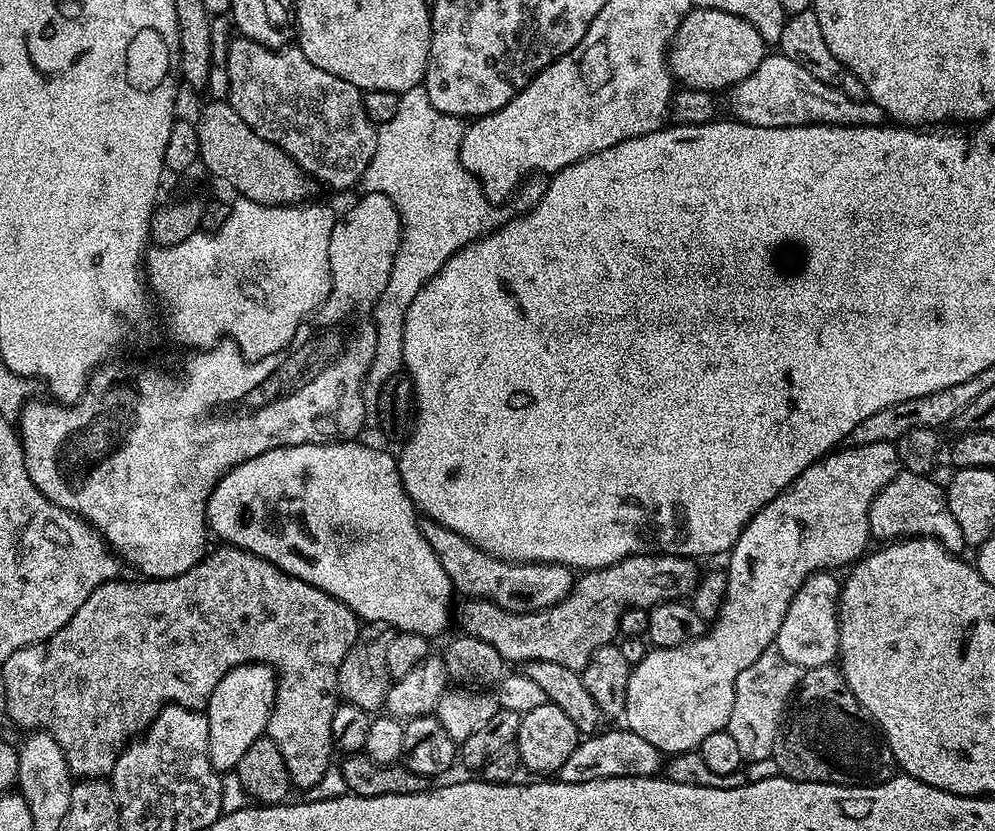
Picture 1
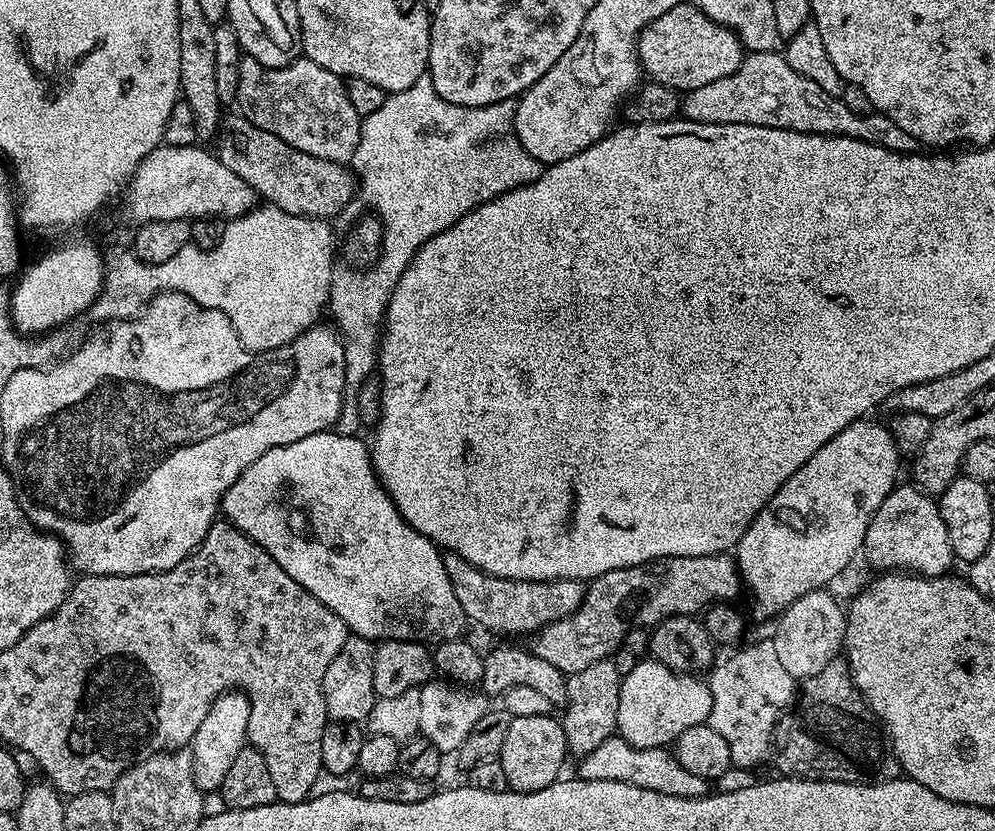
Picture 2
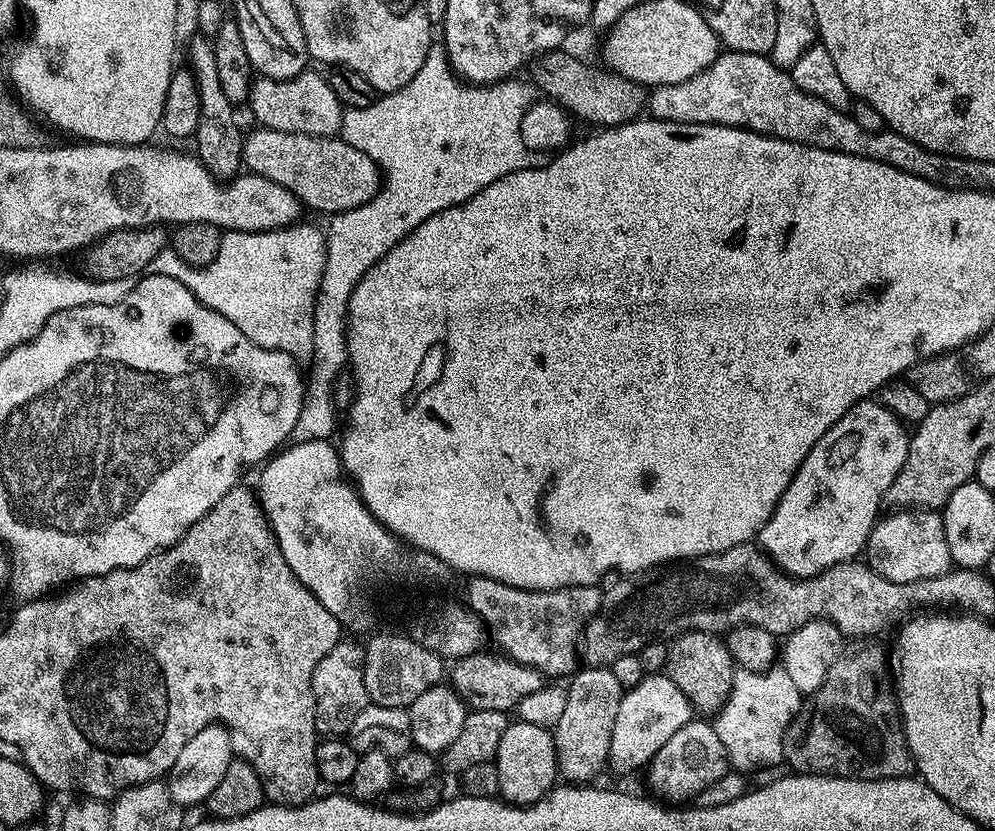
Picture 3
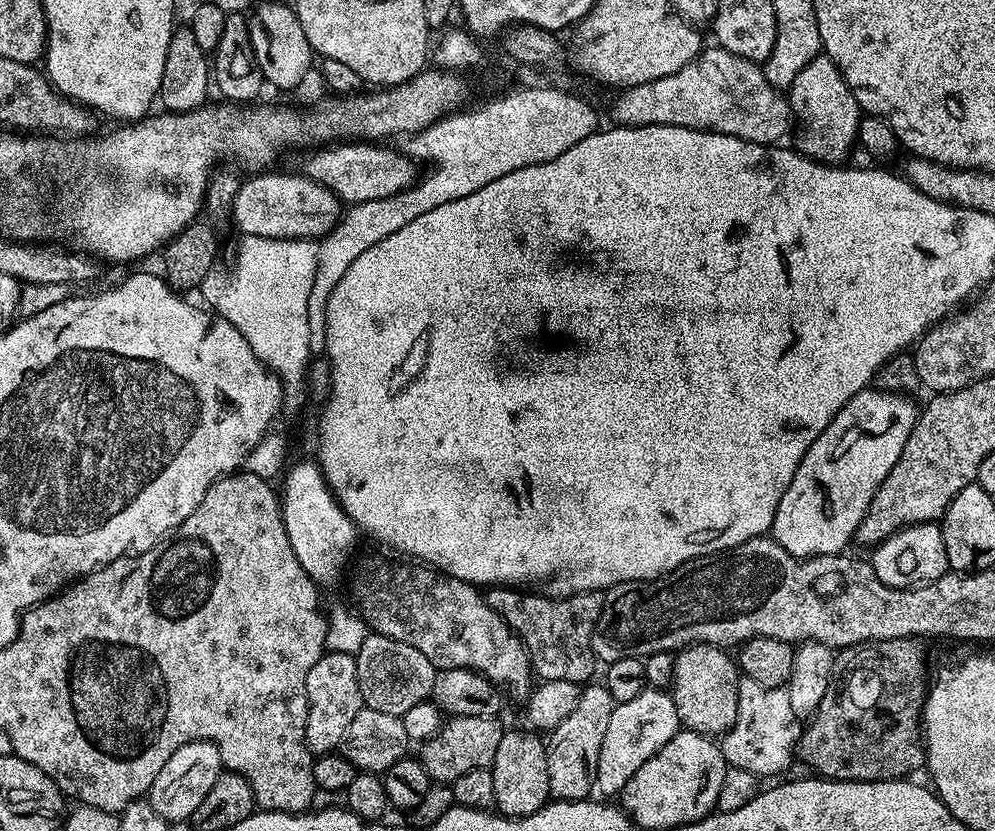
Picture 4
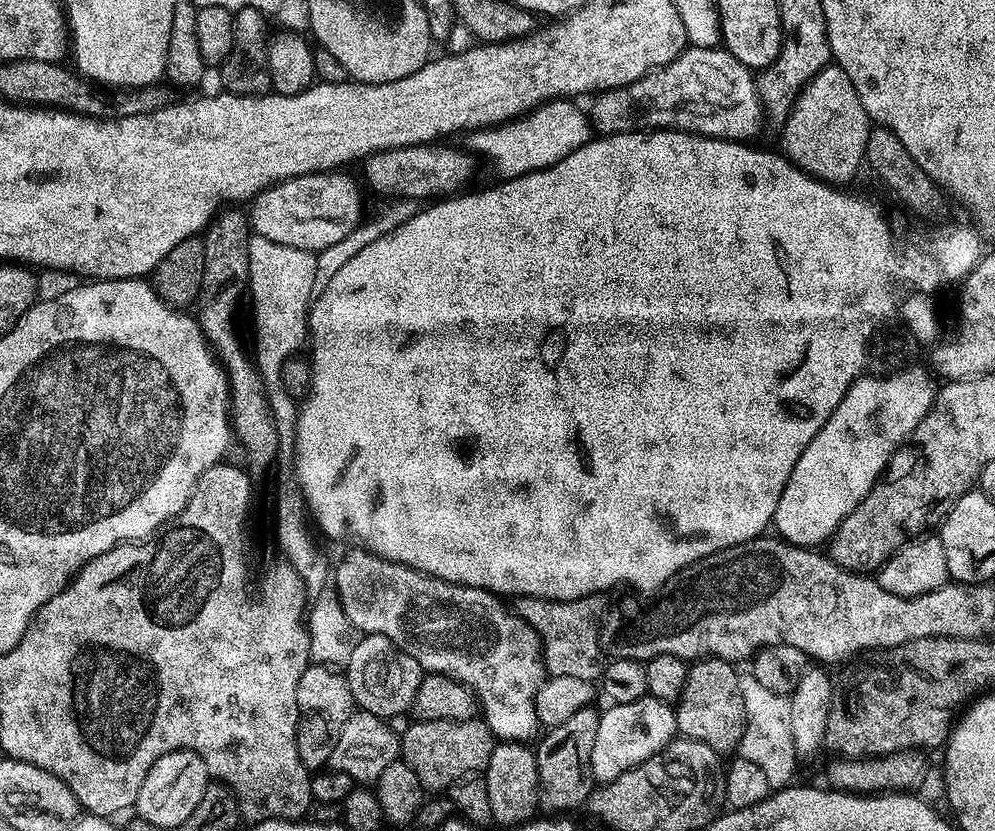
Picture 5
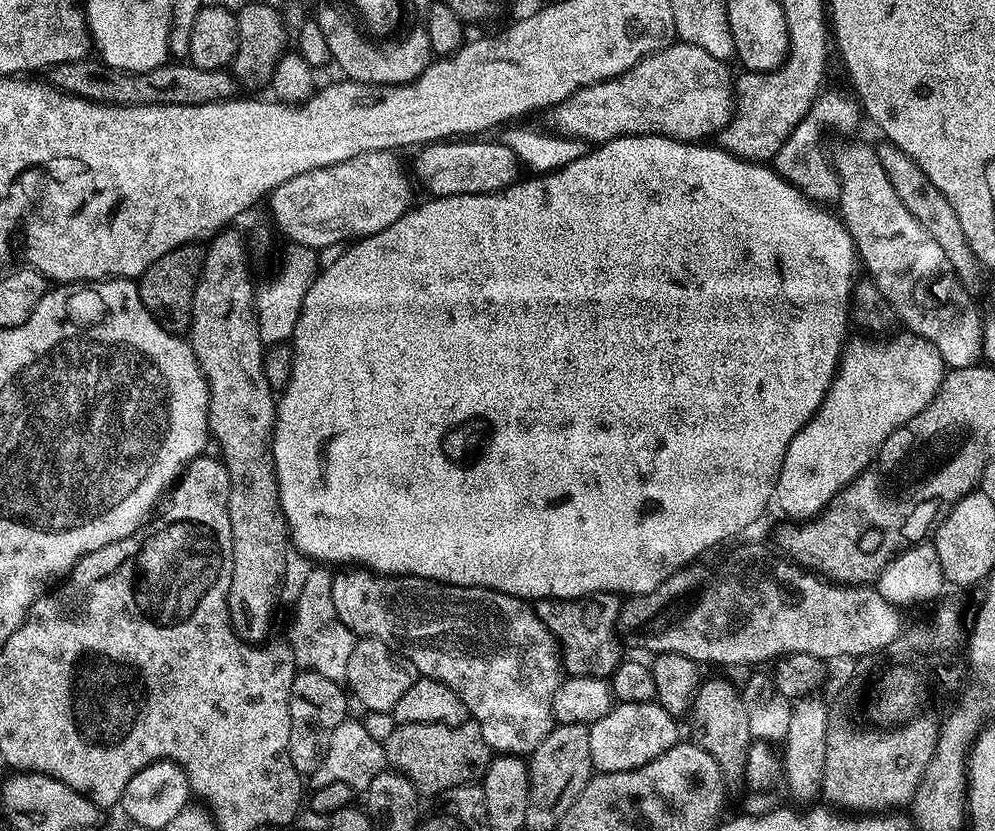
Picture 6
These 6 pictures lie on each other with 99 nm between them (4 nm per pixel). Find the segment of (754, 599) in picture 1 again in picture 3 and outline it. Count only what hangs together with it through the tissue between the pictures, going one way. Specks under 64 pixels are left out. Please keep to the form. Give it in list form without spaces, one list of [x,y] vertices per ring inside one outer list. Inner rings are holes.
[[[869,398],[855,404],[818,438],[786,486],[774,514],[760,527],[759,547],[776,559],[775,567],[781,573],[793,578],[817,576],[835,564],[855,561],[865,551],[886,490],[906,462],[910,439],[901,417],[874,401]],[[648,674],[639,680],[633,688],[627,689],[620,697],[618,714],[614,718],[614,730],[610,738],[611,767],[628,772],[634,768],[646,766],[686,726],[694,719],[694,709],[682,690],[666,674]]]

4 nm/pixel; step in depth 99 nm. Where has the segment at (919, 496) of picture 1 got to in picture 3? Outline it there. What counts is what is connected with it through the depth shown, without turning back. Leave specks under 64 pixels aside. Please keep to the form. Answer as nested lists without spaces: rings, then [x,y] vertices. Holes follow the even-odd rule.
[[[892,510],[877,519],[866,545],[866,563],[873,572],[895,584],[938,578],[953,567],[946,546],[944,518],[936,510]]]

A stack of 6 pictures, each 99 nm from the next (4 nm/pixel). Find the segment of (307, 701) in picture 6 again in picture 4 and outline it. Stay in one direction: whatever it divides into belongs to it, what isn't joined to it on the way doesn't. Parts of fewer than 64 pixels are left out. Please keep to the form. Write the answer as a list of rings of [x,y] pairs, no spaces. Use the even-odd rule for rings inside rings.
[[[339,650],[325,651],[324,655],[318,658],[318,662],[310,666],[310,674],[306,674],[306,698],[306,742],[309,752],[323,754],[337,751],[344,740],[346,726],[354,722],[354,717],[364,707],[362,690],[358,686],[355,655]]]

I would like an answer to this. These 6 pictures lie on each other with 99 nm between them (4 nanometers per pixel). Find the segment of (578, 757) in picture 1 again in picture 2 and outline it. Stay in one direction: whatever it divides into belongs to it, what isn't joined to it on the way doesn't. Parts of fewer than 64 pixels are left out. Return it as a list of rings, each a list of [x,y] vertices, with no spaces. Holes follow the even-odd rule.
[[[619,734],[606,738],[602,746],[594,746],[590,754],[579,757],[575,775],[581,780],[590,782],[626,782],[630,786],[642,786],[642,790],[658,790],[658,794],[670,794],[674,798],[702,798],[709,795],[710,781],[702,778],[698,774],[690,774],[686,766],[682,766],[680,761],[667,747],[662,748],[635,748],[630,742],[623,740]]]

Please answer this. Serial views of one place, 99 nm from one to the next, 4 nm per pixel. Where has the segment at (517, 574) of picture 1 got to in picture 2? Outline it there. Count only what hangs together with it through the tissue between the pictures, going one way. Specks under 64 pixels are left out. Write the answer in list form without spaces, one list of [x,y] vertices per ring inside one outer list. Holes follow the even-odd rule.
[[[444,552],[443,557],[450,586],[454,586],[454,598],[458,598],[458,606],[462,606],[465,617],[500,636],[531,637],[546,626],[574,615],[584,601],[586,584],[583,580],[507,580],[478,570],[453,552]]]

